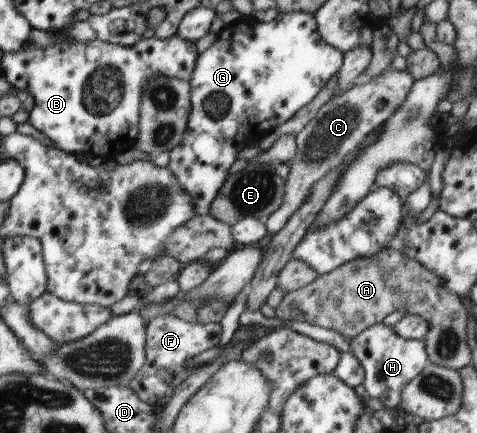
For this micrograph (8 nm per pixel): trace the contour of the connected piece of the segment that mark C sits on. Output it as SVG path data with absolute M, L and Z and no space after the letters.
M386 70L374 76L368 83L354 84L344 94L336 94L326 101L318 110L318 114L295 135L296 154L290 160L290 174L284 180L284 200L265 222L268 237L288 224L292 216L300 210L300 206L306 202L310 190L318 184L320 178L336 170L344 162L344 158L358 148L364 138L400 108L414 82L407 70Z

